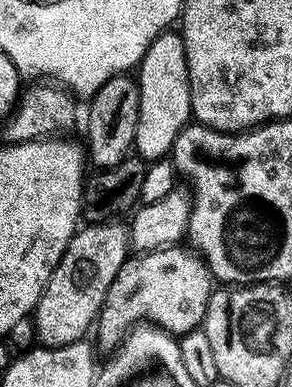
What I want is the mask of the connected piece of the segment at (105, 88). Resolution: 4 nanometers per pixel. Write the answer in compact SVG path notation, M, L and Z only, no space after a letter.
M119 73L117 77L106 79L102 87L92 94L88 105L88 145L86 141L86 157L89 162L96 164L97 170L109 169L122 163L133 152L138 131L138 103L140 102L140 87L135 76Z

